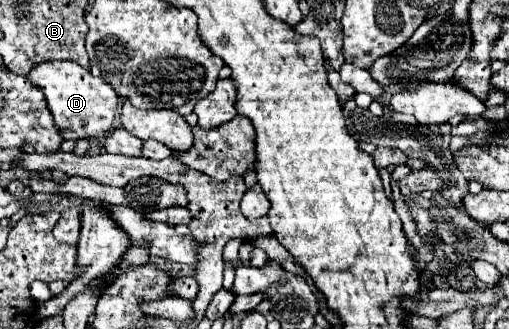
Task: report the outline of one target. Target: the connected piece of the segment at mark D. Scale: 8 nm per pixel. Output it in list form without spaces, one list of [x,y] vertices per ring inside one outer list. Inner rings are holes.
[[[46,61],[34,67],[28,79],[38,85],[46,97],[48,109],[54,115],[54,123],[60,129],[62,139],[102,139],[114,131],[114,115],[118,109],[116,91],[100,77],[90,75],[88,69],[74,61]]]

